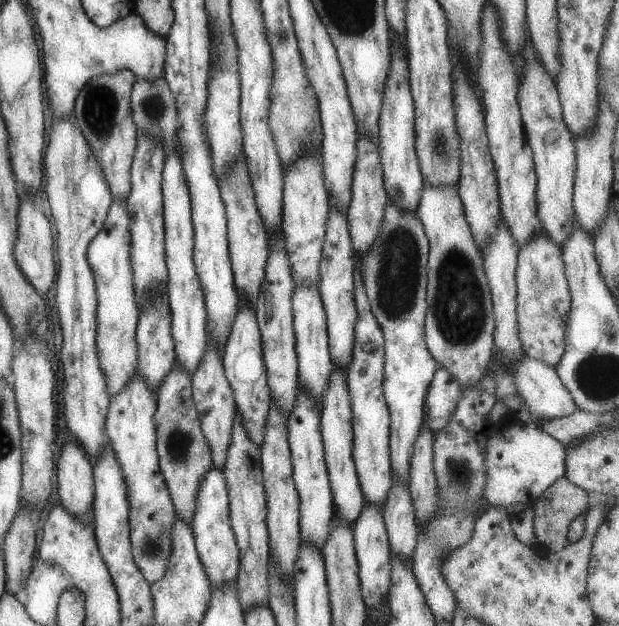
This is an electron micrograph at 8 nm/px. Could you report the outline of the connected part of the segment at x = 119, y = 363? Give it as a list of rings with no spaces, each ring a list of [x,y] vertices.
[[[111,200],[102,227],[92,237],[86,249],[87,263],[94,274],[95,284],[97,363],[102,371],[109,400],[125,387],[137,365],[135,328],[139,310],[133,295],[132,267],[129,259],[131,234],[125,202]]]

